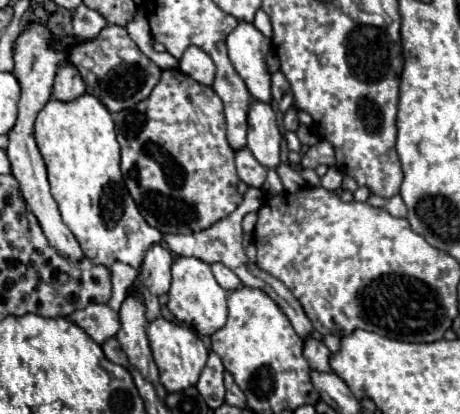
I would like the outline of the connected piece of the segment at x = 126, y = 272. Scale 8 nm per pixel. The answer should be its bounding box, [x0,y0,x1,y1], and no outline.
[108,263,138,311]

